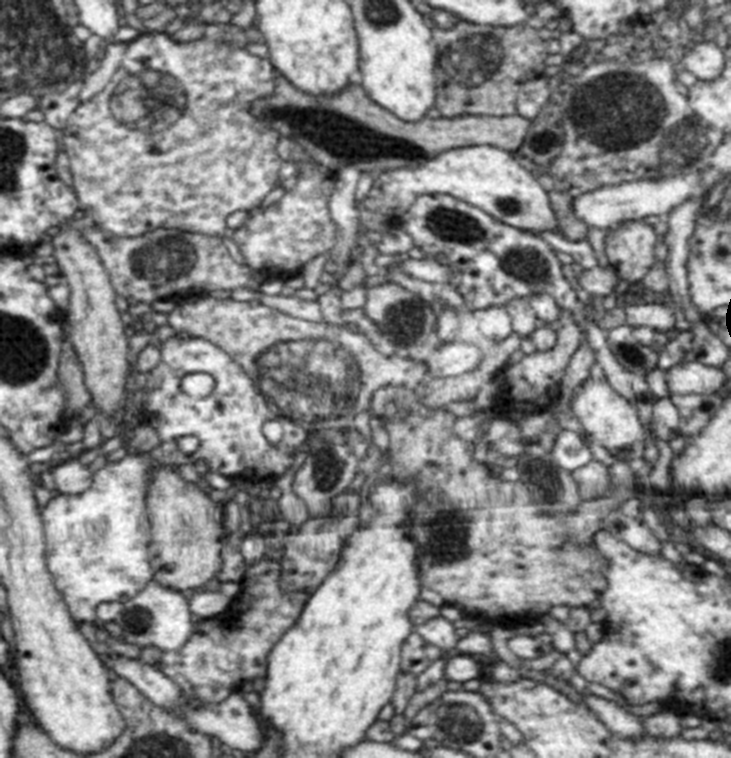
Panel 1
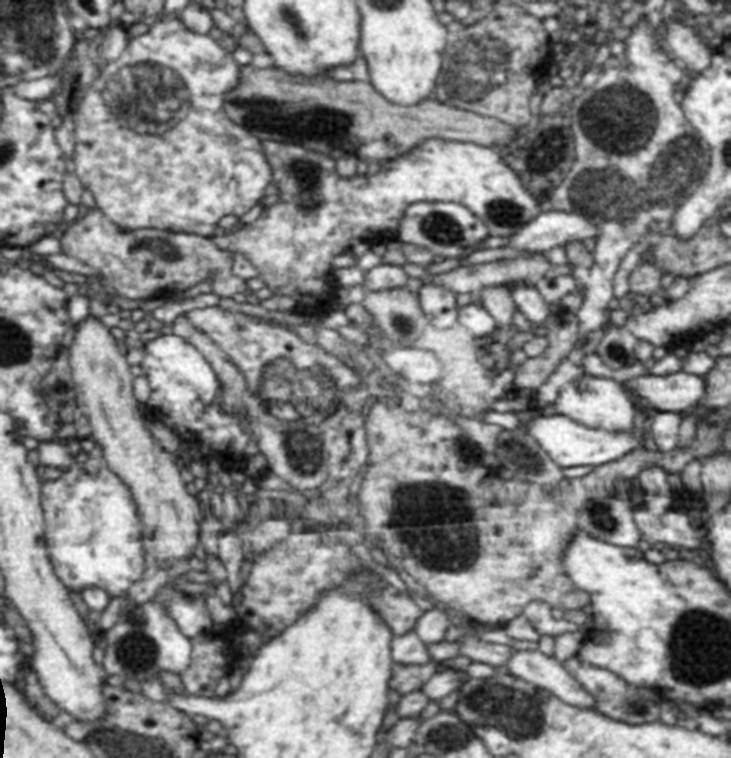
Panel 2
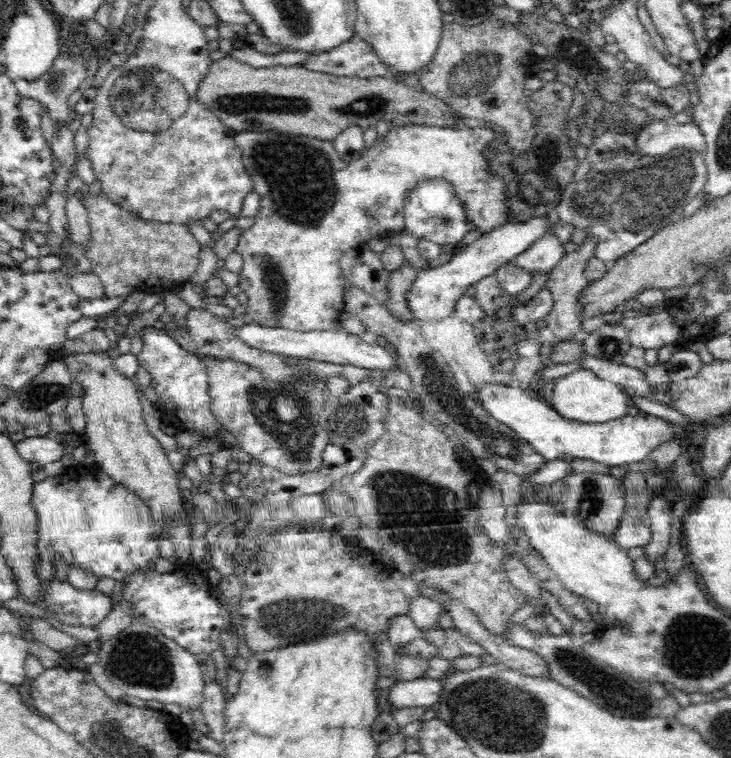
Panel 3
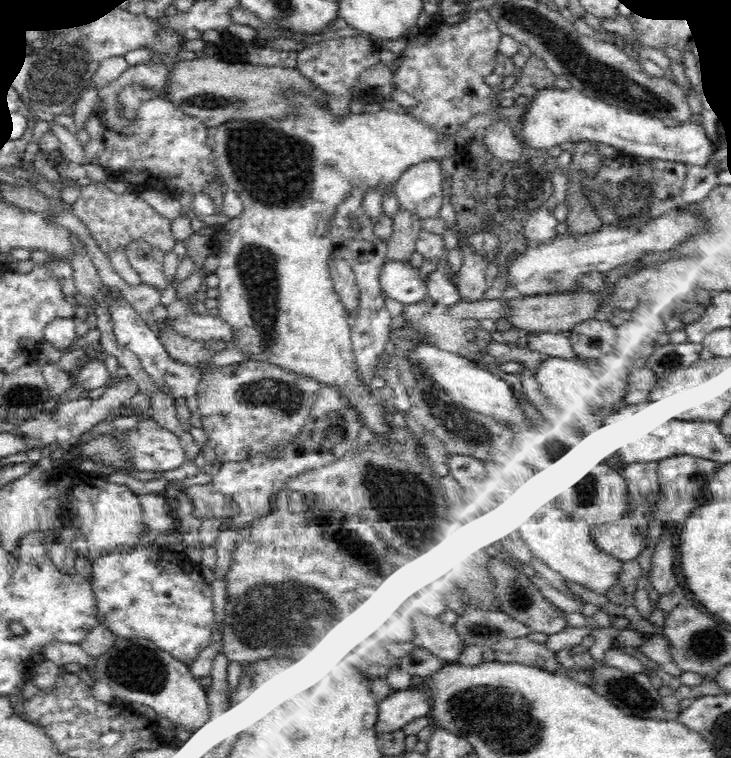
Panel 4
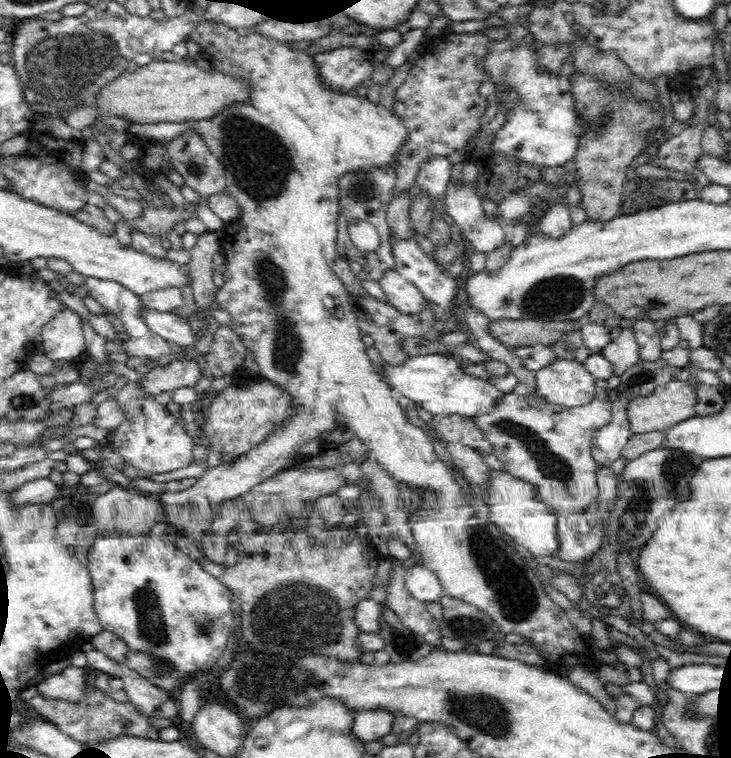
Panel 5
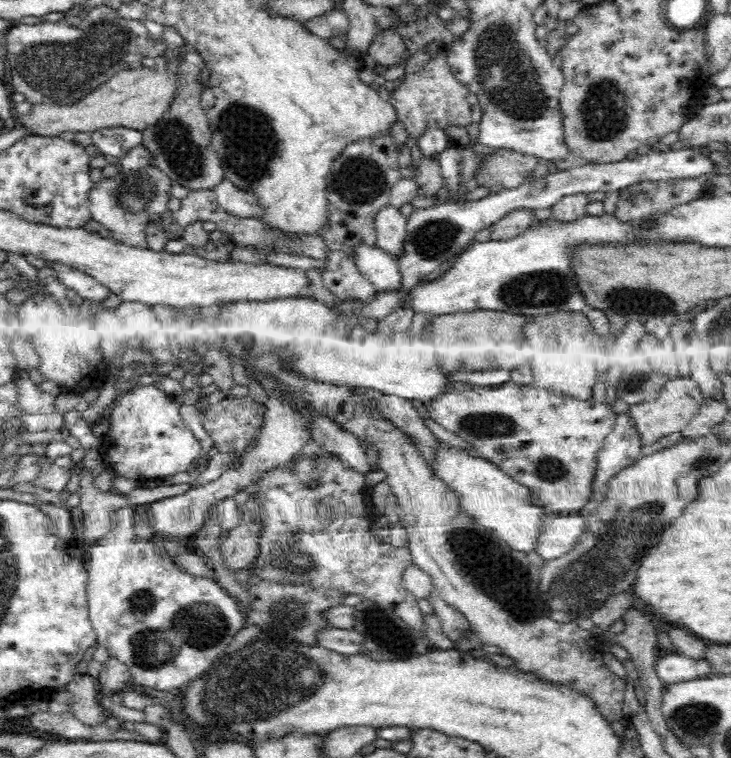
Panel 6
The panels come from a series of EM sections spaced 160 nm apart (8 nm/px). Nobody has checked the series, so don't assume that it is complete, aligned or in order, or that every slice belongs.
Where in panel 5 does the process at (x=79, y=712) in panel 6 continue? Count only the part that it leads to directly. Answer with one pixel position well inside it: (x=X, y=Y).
(x=68, y=685)

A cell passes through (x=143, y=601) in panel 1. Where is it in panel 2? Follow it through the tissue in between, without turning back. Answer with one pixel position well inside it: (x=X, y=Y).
(x=145, y=642)

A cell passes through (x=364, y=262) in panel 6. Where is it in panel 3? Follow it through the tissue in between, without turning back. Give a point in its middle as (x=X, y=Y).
(x=433, y=295)

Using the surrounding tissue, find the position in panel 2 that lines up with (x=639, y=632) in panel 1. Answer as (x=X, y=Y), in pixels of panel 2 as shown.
(x=627, y=633)

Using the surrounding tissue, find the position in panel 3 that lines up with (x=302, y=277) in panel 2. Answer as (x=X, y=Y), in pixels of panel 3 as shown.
(x=302, y=277)

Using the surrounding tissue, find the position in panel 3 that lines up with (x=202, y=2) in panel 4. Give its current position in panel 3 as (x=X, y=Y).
(x=211, y=2)

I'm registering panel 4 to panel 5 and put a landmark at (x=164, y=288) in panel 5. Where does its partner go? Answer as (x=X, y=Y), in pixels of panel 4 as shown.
(x=151, y=285)

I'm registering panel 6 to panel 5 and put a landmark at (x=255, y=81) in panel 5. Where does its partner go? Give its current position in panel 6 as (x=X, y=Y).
(x=260, y=77)

